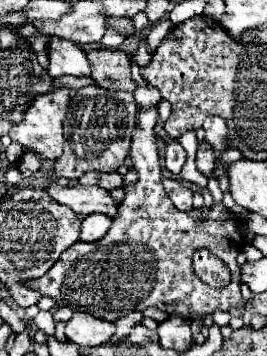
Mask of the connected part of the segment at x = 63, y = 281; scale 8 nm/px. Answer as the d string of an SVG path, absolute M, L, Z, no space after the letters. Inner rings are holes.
M157 106L137 110L129 156L139 180L125 188L125 200L109 232L97 242L75 242L43 278L31 282L37 292L51 296L59 306L69 306L107 322L115 322L133 310L141 312L147 306L157 306L167 314L183 318L203 318L217 310L245 306L235 260L243 250L243 236L235 214L225 210L223 204L191 212L179 212L173 206L161 184L161 160L153 134L157 118ZM197 248L207 248L225 262L231 272L229 286L211 288L195 276L191 258ZM169 262L175 262L173 270L169 270Z

